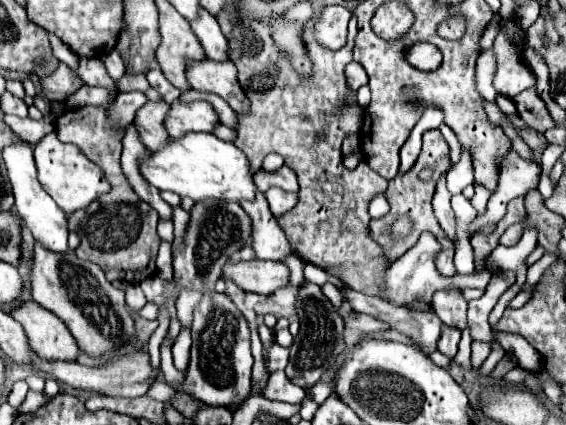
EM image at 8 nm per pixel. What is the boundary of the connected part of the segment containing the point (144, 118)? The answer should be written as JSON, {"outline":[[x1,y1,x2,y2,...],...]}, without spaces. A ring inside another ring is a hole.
{"outline":[[161,100,161,102,145,102,137,114,135,114,135,128,139,132,139,138,143,140,143,144,149,150,159,150,161,146,167,144,167,140,171,140,165,132,163,120,167,114,169,106]]}

